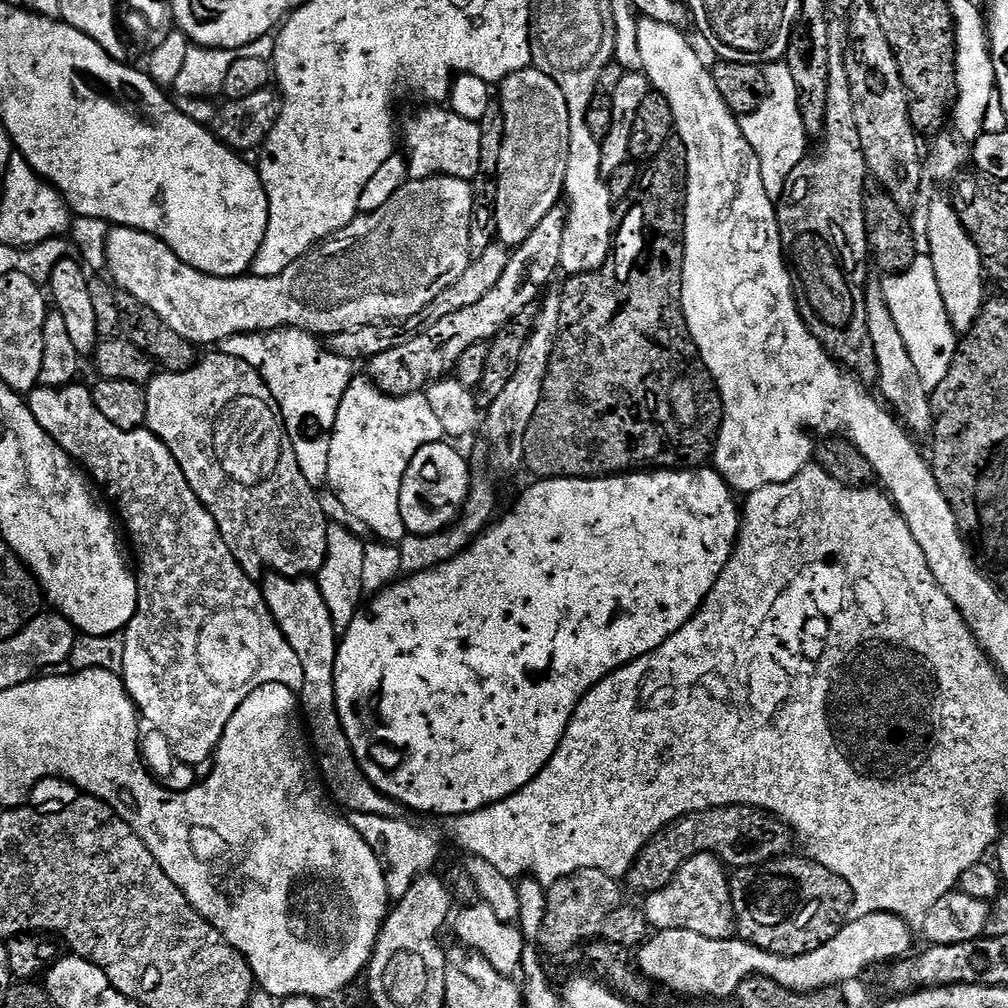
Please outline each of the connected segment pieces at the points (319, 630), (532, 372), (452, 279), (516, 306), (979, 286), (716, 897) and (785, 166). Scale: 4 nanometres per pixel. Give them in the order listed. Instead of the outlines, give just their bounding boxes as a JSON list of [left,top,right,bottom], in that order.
[[262,574,402,817],[398,294,560,574],[104,176,474,346],[367,211,565,396],[926,195,986,336],[643,852,736,939],[739,61,810,194]]

